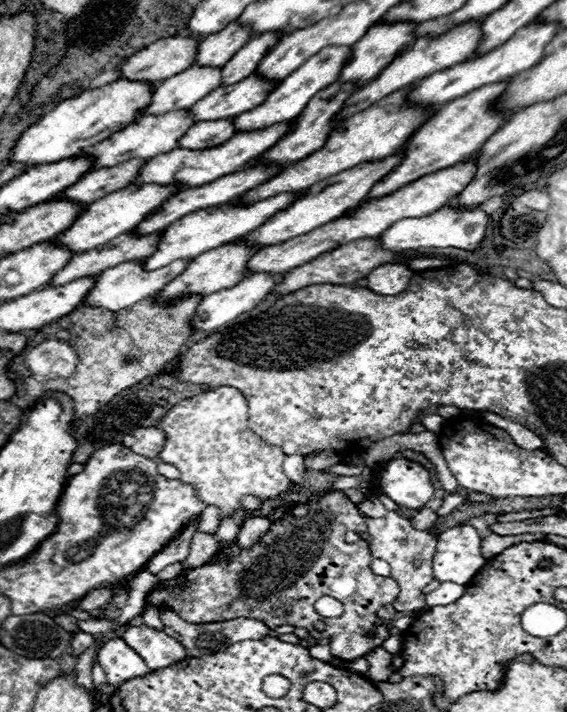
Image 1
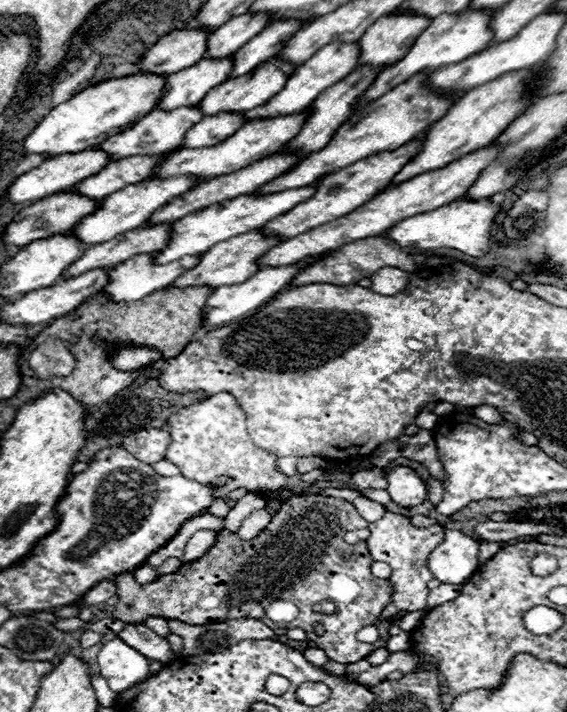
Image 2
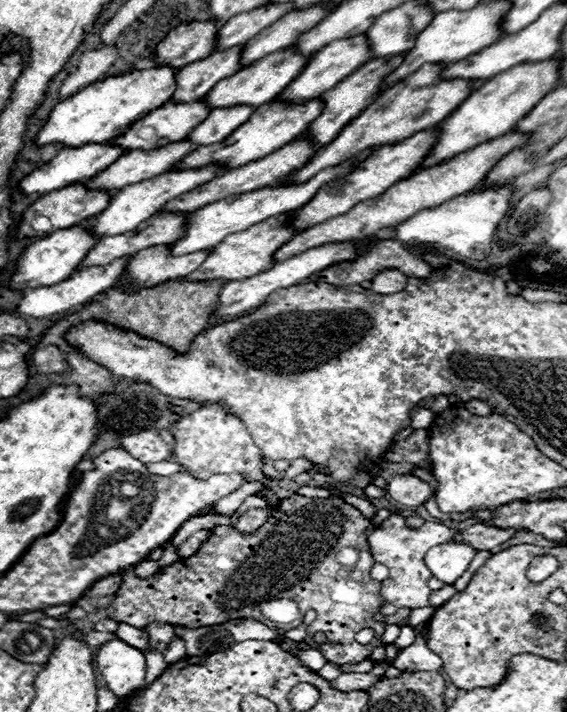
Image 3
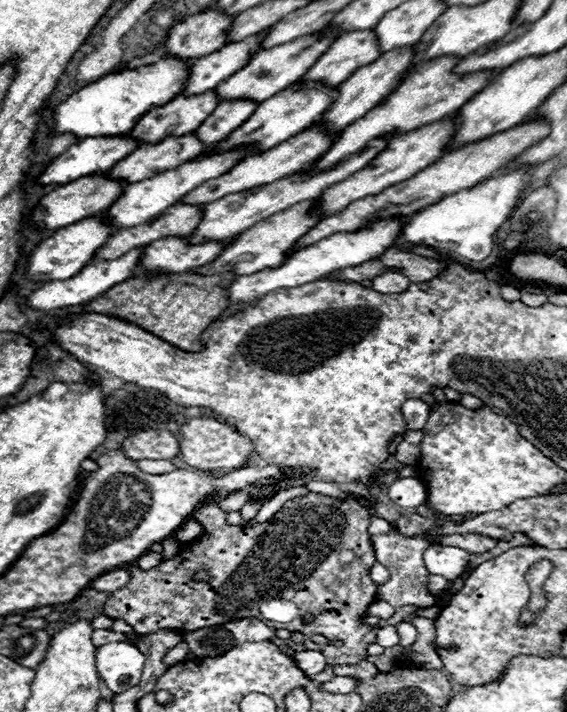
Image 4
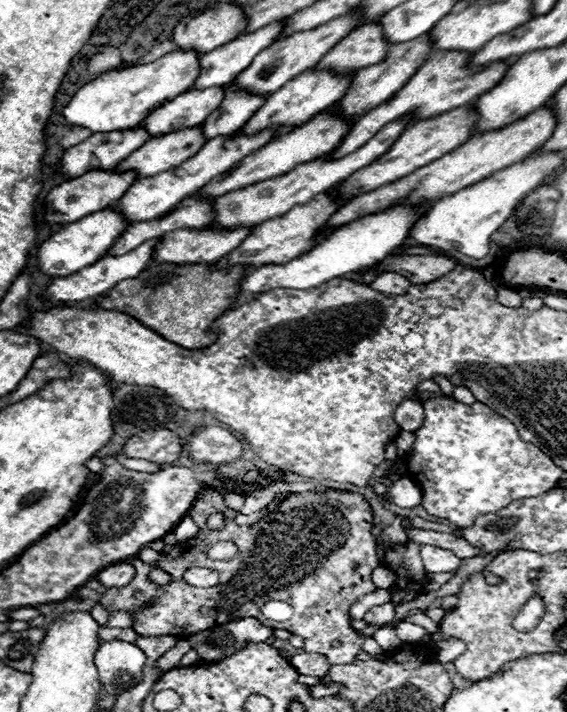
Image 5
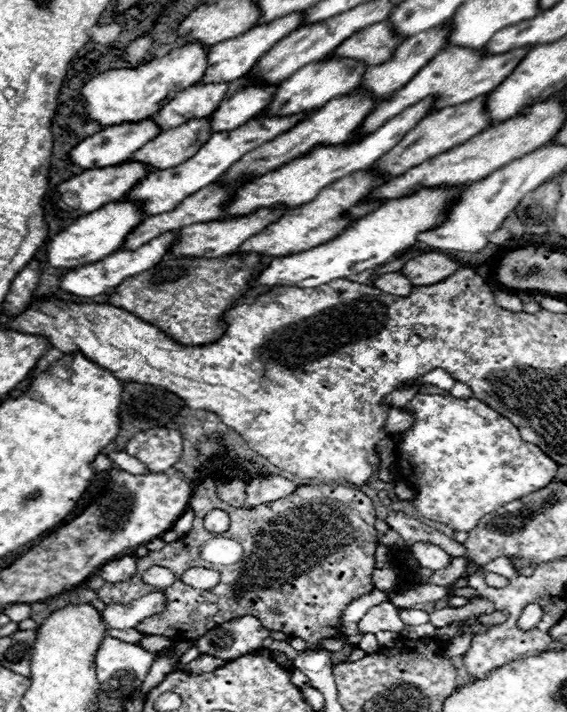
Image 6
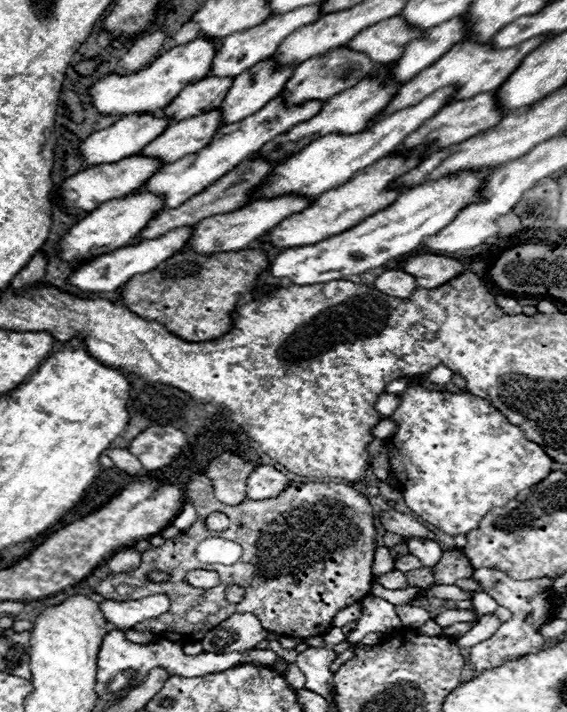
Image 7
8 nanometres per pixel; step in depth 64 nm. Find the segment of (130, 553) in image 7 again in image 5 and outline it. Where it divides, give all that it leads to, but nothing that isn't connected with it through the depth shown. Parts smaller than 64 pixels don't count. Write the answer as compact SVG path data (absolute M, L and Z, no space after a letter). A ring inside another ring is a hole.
M120 562L118 566L108 566L98 574L98 582L104 588L122 588L134 578L134 568L130 562Z

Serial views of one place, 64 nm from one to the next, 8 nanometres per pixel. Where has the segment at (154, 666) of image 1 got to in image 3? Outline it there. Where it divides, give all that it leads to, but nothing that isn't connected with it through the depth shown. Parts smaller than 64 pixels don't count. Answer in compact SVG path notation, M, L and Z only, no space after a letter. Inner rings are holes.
M118 624L118 630L116 630L116 636L120 640L124 640L126 644L138 648L138 650L148 650L150 648L150 638L148 638L148 630L140 630L140 628L134 628L134 626L126 626L126 624Z

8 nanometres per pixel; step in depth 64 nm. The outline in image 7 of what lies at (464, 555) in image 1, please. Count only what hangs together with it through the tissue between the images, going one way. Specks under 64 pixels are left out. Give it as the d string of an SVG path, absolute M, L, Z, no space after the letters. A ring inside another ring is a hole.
M404 538L404 542L408 544L410 554L414 554L428 568L434 568L442 558L442 548L438 542L430 542L422 538Z

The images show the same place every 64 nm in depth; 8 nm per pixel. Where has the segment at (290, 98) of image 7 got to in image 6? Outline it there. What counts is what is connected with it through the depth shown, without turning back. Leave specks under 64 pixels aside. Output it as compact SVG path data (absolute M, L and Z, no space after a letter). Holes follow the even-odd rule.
M334 60L334 62L314 62L314 66L304 66L302 70L298 70L298 74L292 74L274 94L270 106L266 106L264 114L266 116L296 116L296 114L312 114L316 110L320 110L328 100L344 96L348 92L352 92L364 74L366 66L362 66L360 62L350 62L350 60Z

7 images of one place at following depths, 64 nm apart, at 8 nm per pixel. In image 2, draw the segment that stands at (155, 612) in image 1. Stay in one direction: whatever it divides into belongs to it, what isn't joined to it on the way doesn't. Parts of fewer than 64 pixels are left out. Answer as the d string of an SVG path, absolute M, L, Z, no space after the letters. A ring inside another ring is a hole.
M150 616L150 618L146 618L144 622L142 622L146 628L150 628L150 630L154 630L156 634L162 634L162 636L168 636L168 626L166 626L166 620L164 618L158 618L158 616Z

